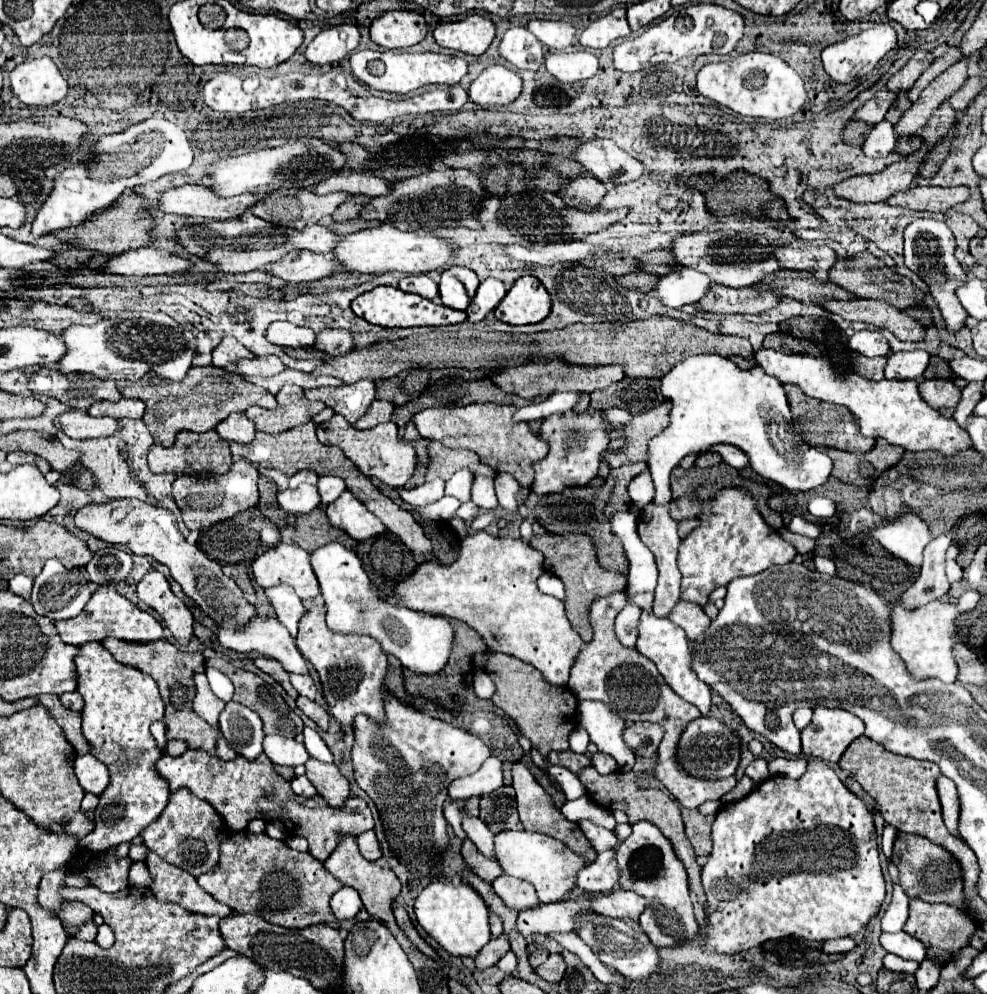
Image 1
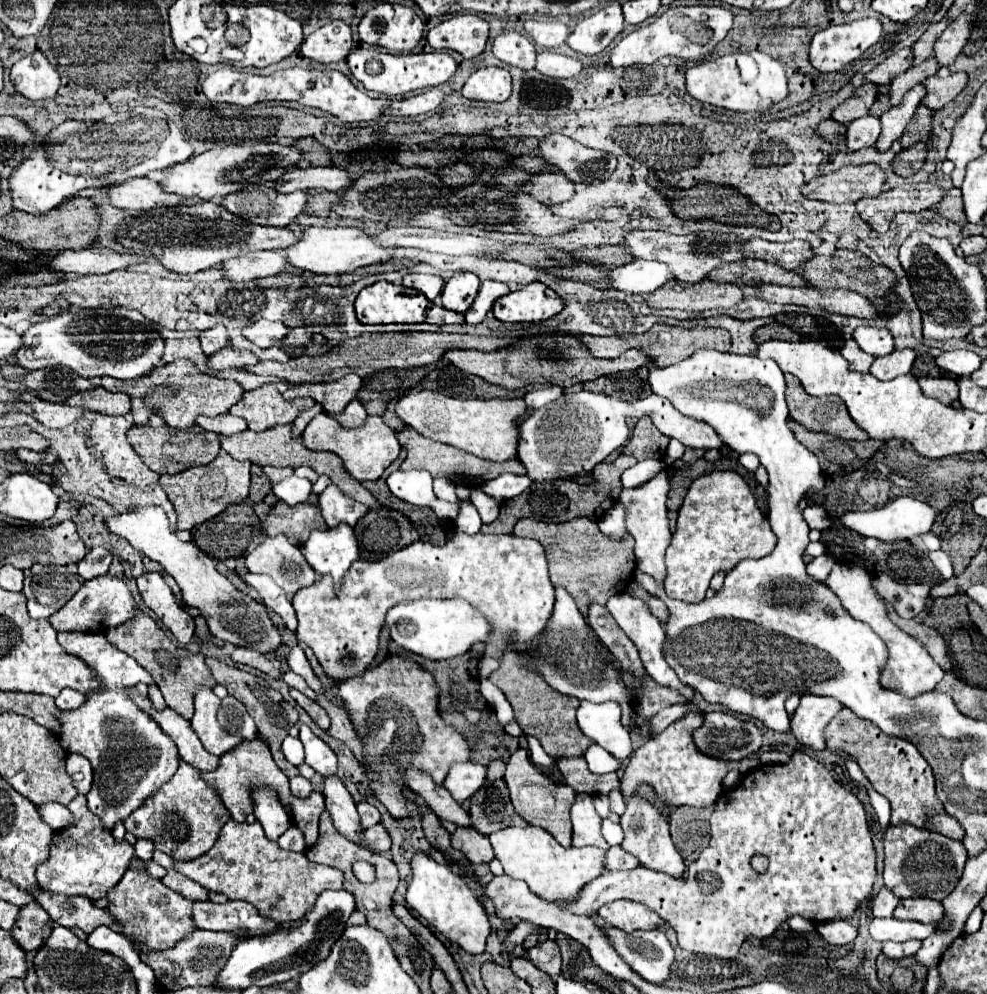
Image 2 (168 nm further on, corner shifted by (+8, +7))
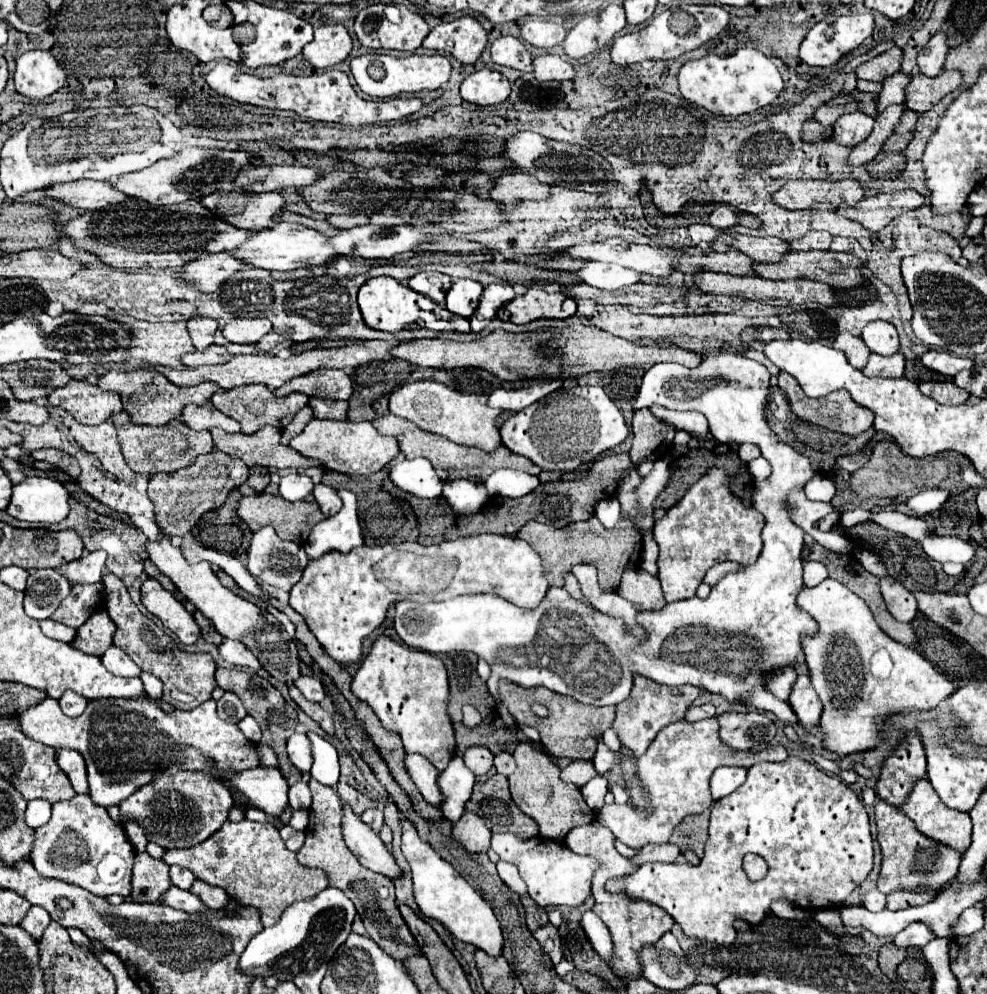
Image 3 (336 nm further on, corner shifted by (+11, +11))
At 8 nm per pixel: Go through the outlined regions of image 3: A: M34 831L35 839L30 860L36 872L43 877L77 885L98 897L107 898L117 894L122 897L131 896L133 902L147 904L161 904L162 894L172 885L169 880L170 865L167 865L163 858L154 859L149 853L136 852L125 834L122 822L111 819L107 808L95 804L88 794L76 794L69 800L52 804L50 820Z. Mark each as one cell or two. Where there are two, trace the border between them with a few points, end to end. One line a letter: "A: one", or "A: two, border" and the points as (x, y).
A: two, border (136, 852), (131, 869), (131, 895)

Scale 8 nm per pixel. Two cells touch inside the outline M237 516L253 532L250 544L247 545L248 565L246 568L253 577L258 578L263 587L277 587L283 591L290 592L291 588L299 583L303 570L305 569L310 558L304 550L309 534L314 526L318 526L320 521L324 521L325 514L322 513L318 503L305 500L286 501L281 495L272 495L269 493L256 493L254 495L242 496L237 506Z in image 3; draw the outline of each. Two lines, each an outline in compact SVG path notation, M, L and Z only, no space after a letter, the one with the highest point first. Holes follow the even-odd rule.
M264 492L242 496L237 506L237 516L252 532L270 526L281 540L292 541L302 547L306 545L314 526L318 526L320 521L324 521L326 518L316 502L308 503L305 500L286 501L281 495L269 495L269 493Z
M265 526L253 532L247 545L248 565L246 568L253 577L258 578L263 587L277 587L283 591L290 592L291 588L299 583L303 570L310 558L304 548L292 541L281 540L270 526Z

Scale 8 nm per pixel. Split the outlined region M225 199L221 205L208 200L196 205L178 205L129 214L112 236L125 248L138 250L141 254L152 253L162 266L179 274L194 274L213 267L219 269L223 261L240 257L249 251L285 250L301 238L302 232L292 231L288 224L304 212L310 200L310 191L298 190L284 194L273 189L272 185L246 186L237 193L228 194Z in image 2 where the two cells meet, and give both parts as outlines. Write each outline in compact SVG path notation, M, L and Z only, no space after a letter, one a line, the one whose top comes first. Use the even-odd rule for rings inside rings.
M272 185L246 186L237 193L230 193L221 204L225 209L247 219L251 223L271 227L287 227L289 223L301 215L310 200L310 191L298 190L289 194L279 193Z
M211 200L196 203L196 205L178 205L177 207L165 207L152 209L149 212L129 214L122 224L119 224L113 237L120 244L129 249L138 250L139 253L152 253L165 268L176 271L179 274L196 273L211 268L221 268L223 261L234 257L240 257L249 251L285 250L293 246L301 238L301 231L292 231L287 227L271 227L251 223L234 215L222 205Z

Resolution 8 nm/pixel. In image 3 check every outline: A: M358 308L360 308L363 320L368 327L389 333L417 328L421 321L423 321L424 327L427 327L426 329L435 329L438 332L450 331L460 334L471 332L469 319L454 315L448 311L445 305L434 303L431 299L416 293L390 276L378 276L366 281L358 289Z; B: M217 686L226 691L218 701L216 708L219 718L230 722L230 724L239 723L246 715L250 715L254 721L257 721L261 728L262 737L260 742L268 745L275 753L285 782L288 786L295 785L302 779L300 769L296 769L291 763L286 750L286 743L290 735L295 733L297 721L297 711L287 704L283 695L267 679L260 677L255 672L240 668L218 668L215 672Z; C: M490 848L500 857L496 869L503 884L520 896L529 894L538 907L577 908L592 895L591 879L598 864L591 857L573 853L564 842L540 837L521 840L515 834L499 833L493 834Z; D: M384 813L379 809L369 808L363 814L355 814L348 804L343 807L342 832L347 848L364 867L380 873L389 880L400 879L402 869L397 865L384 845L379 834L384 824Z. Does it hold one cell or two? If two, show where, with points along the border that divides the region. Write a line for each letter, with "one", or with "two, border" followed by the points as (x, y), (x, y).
A: one
B: two, border (226, 692), (232, 692), (242, 702), (248, 714)
C: two, border (500, 860), (510, 862), (516, 866), (527, 893)
D: two, border (359, 815), (368, 826), (378, 834)

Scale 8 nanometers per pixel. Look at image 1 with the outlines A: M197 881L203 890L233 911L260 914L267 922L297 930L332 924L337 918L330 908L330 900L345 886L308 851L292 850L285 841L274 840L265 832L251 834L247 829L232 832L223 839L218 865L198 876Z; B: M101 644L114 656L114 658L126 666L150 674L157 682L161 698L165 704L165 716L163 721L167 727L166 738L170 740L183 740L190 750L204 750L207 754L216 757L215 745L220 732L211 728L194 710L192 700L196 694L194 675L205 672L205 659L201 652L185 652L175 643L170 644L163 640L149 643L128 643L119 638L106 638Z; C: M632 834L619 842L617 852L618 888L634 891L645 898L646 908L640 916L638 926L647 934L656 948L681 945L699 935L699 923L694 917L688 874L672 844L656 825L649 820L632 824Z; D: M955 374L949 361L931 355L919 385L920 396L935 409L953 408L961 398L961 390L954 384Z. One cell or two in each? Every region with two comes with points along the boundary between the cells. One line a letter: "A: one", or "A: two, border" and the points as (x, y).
A: one
B: one
C: one
D: two, border (922, 379), (942, 378), (952, 381)

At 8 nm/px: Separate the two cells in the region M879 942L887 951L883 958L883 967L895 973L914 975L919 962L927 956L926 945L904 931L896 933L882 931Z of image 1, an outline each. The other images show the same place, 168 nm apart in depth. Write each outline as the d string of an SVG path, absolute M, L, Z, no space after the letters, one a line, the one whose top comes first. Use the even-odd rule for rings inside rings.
M882 931L879 942L887 953L896 954L905 960L922 962L927 956L926 945L904 931L896 933Z
M887 953L883 958L883 967L888 968L895 973L906 973L914 975L919 967L919 962L914 960L905 960L896 956L896 954Z

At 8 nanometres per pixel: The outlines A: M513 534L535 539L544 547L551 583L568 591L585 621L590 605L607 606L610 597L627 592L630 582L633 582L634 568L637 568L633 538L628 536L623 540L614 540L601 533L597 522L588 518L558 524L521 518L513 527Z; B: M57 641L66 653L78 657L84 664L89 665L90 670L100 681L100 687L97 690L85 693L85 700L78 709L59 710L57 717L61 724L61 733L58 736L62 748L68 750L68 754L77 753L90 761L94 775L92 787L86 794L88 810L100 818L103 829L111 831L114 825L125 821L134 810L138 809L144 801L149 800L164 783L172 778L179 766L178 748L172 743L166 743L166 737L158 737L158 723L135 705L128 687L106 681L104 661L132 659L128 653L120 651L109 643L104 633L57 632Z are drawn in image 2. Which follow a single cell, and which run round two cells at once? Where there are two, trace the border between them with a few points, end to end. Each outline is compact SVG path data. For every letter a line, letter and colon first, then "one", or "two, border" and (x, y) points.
A: one
B: one

